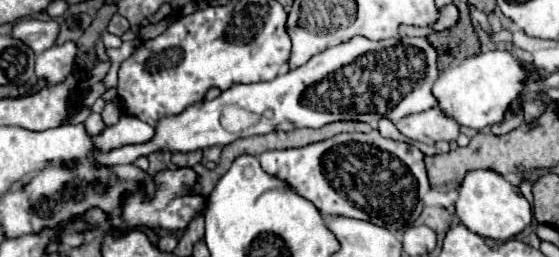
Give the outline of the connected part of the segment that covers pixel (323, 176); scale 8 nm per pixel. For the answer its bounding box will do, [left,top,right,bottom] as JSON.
[258,130,430,234]

